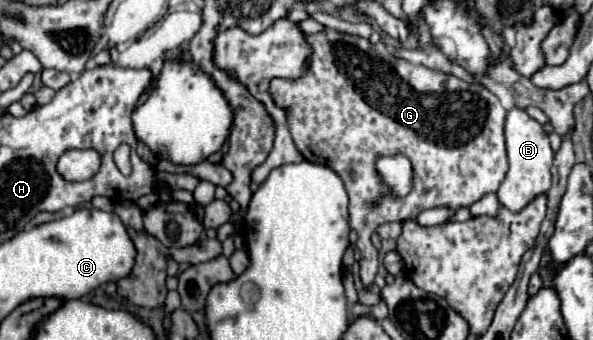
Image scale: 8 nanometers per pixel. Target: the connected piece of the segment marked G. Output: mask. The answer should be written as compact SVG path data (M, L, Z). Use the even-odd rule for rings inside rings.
M330 28L320 34L310 34L308 42L312 42L314 50L308 72L296 82L272 82L272 98L276 98L278 106L288 110L288 124L302 156L306 156L310 162L330 166L344 180L346 192L350 196L350 228L358 232L356 246L362 254L360 280L364 288L370 288L378 270L378 254L370 242L370 236L380 224L394 220L402 222L408 216L416 218L422 210L436 206L472 206L482 196L498 190L508 172L504 146L506 110L502 108L500 100L480 82L470 84L452 74L394 58L382 42L374 46L366 38L340 34ZM396 152L406 154L414 166L414 190L406 198L384 196L386 188L380 186L372 166L376 154ZM372 202L378 202L378 208L370 208Z

